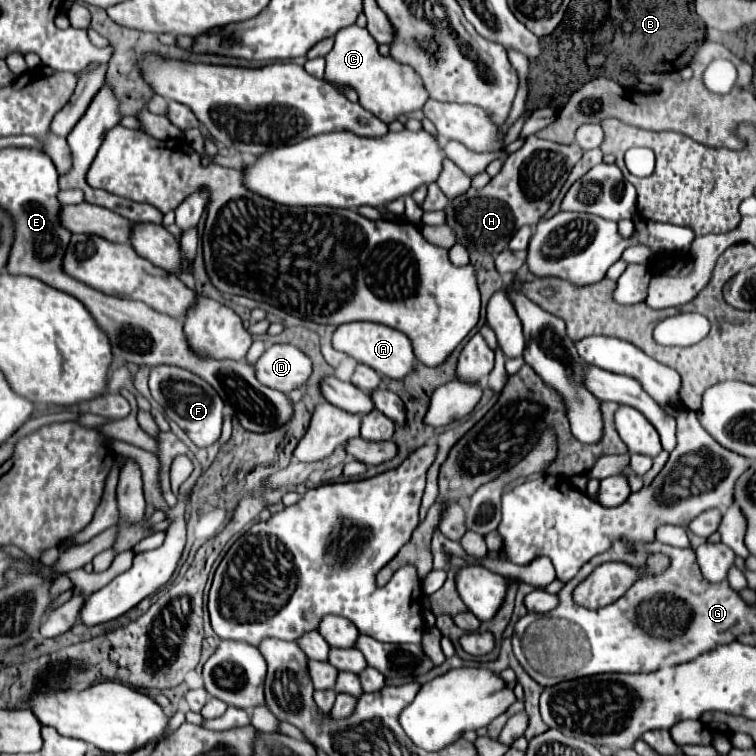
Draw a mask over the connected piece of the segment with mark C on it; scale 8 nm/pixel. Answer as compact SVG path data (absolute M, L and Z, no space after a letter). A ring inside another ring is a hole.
M356 24L350 28L342 28L334 36L334 40L336 42L334 42L332 52L326 54L324 80L352 86L360 96L360 104L368 112L376 114L376 118L390 124L390 122L398 120L402 114L420 110L426 104L428 94L426 94L426 88L422 86L422 78L416 74L416 70L412 70L406 64L396 62L390 56L388 58L380 56L378 44L366 28L360 28Z

